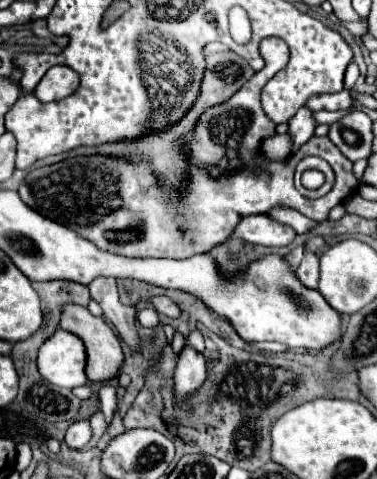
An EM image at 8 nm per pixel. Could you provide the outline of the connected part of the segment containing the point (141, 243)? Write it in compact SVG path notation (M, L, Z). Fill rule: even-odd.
M269 37L269 39L261 41L261 55L265 59L265 67L261 71L257 71L243 85L243 89L239 89L227 103L211 107L201 117L201 121L197 123L195 133L189 139L189 147L191 147L189 187L187 187L187 191L185 191L185 195L179 203L167 203L167 199L159 193L159 189L155 185L155 175L147 167L137 165L135 161L123 161L123 159L115 159L115 157L69 157L69 159L59 161L55 165L33 169L19 183L21 199L31 209L41 213L43 217L47 217L47 219L51 219L59 225L65 225L65 227L73 229L77 235L89 239L101 251L123 255L123 257L173 257L173 259L185 259L185 257L195 255L195 253L205 253L213 245L223 243L233 233L233 229L237 227L237 223L243 217L255 215L255 213L269 213L273 207L289 207L289 209L295 209L301 215L305 215L309 219L315 219L319 223L325 221L329 211L335 205L343 203L347 197L357 193L357 179L351 171L353 163L331 143L329 137L311 137L301 149L297 149L295 155L291 155L287 159L281 159L281 161L271 161L271 159L265 157L265 153L261 153L261 141L265 137L275 135L275 123L269 121L269 117L265 117L259 95L261 95L263 85L277 71L281 71L287 65L289 47L285 45L285 41L281 41L277 37ZM305 155L317 155L317 157L325 159L333 167L335 173L335 182L331 192L317 199L301 197L301 193L295 191L295 185L293 185L295 165ZM117 231L135 231L135 233L141 233L141 235L137 235L135 241L123 243L123 241L117 239Z

